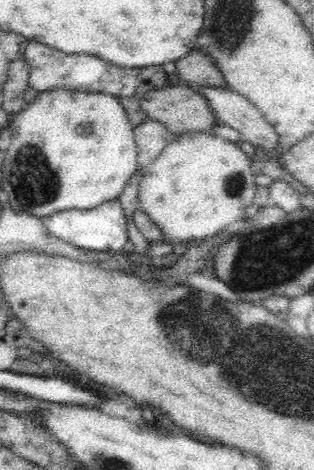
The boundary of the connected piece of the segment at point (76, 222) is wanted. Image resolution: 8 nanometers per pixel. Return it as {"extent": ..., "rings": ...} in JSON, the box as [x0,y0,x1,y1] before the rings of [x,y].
{"extent":[41,199,128,252],"rings":[[[114,199],[90,210],[70,209],[49,214],[41,218],[42,224],[59,239],[84,250],[100,250],[100,252],[119,252],[128,242],[126,215],[118,199]]]}

